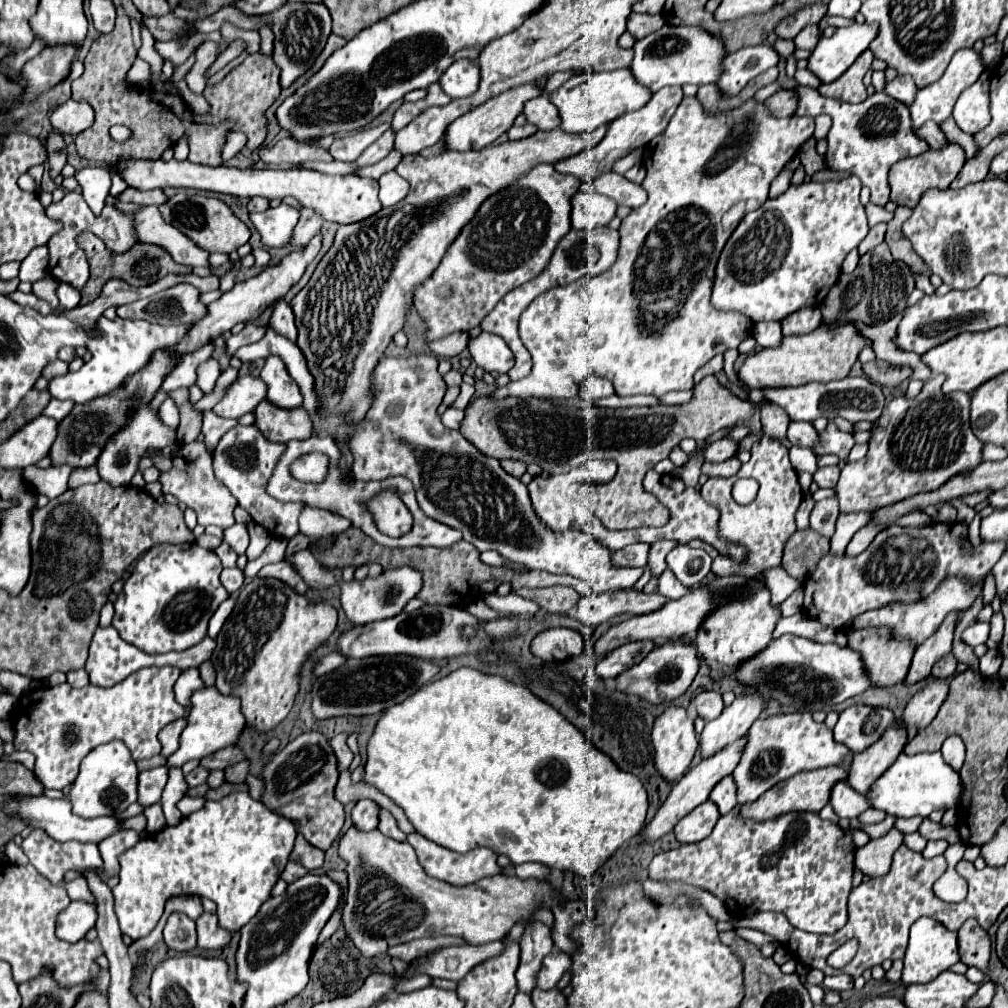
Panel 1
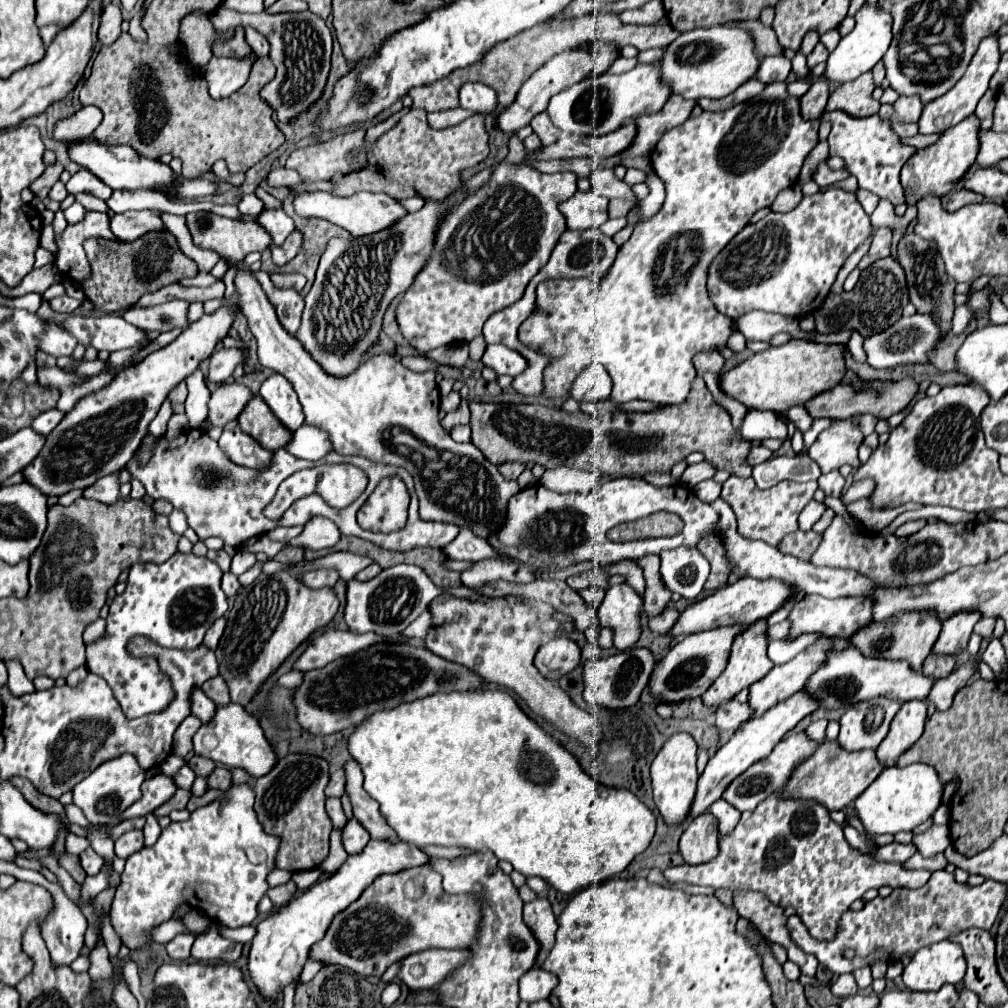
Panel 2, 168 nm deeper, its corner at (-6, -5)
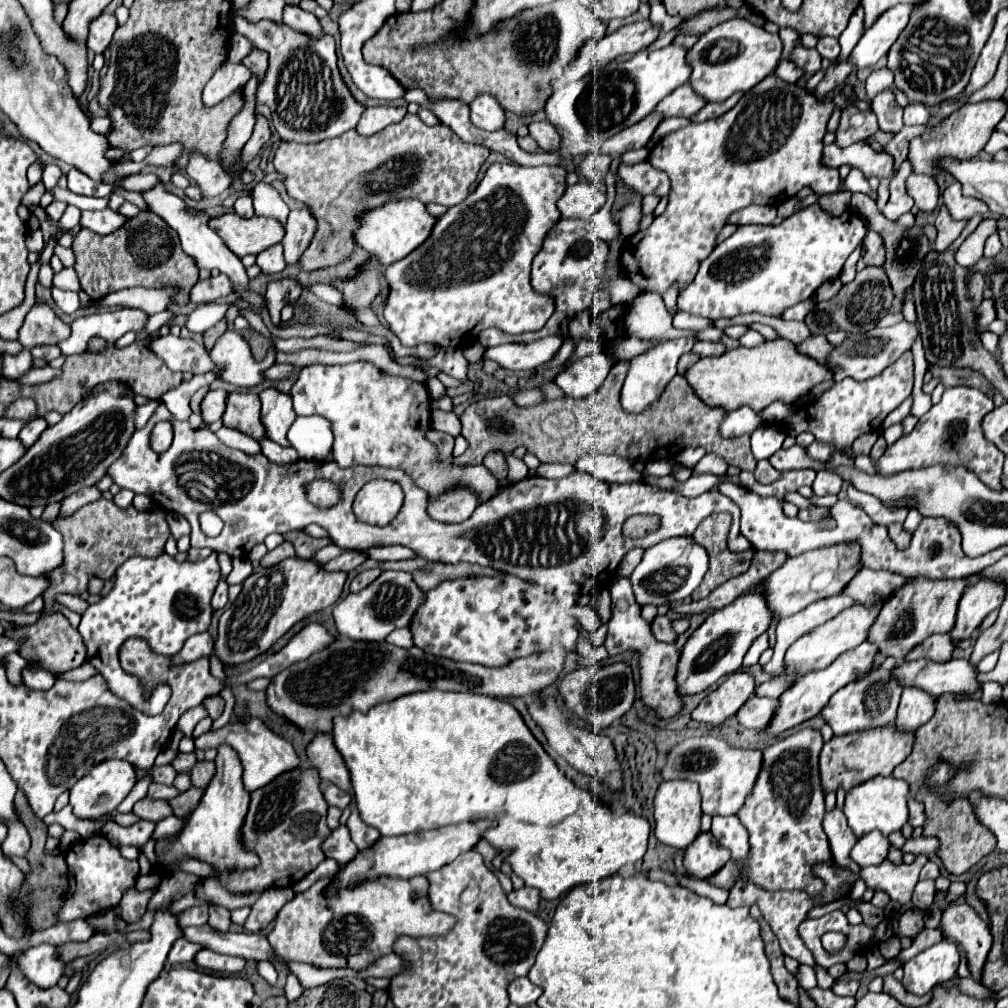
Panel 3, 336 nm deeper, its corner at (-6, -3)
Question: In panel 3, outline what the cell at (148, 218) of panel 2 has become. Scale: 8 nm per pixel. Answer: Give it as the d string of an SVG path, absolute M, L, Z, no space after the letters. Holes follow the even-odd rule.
M96 210L96 212L84 212L80 224L88 230L94 230L98 234L110 234L116 232L120 226L128 222L128 216L116 212L116 210Z

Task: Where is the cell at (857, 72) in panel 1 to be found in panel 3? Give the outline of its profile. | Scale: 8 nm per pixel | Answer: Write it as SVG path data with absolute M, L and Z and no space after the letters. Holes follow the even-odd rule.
M844 86L842 94L850 100L846 108L842 108L840 124L836 130L836 144L838 146L850 146L858 140L870 138L878 130L876 114L874 112L862 112L856 106L856 92L852 86Z

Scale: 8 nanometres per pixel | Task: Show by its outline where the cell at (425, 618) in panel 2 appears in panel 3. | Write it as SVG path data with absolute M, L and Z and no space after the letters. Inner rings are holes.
M406 626L406 628L400 628L400 630L394 630L386 640L388 640L390 644L404 646L404 648L414 646L414 642L412 642L412 632L410 632L410 628L408 628L408 626Z

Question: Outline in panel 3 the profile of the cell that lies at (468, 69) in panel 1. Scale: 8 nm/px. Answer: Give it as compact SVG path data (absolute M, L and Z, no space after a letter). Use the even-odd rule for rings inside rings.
M480 94L470 102L470 118L482 130L498 130L504 126L504 110L492 94Z

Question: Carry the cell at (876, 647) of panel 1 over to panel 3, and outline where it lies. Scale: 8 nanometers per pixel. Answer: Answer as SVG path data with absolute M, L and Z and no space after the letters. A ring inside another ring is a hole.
M924 576L912 578L912 582L884 602L876 622L868 632L868 642L878 646L882 656L904 660L912 648L924 642L924 638L930 638L932 634L948 634L952 630L964 586L966 582L962 580L930 580Z

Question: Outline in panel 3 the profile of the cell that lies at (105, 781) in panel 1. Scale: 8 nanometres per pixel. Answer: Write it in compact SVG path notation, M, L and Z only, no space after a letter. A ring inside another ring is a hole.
M108 760L94 766L82 780L78 780L70 790L70 806L78 818L100 818L104 814L114 812L120 802L130 794L136 784L136 770L130 762L124 760Z

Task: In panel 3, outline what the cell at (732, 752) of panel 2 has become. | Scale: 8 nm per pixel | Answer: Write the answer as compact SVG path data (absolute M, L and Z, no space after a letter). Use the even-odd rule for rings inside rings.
M864 642L858 648L840 654L840 658L836 658L836 662L832 662L826 670L818 670L818 672L812 672L812 674L806 674L804 678L800 678L792 688L788 688L778 698L778 706L774 710L776 714L772 716L772 722L764 728L764 732L770 734L770 736L776 736L776 734L780 734L788 728L794 728L794 726L802 724L804 720L810 720L812 716L816 716L828 704L828 700L832 698L834 692L838 692L842 686L852 682L858 672L862 672L862 670L866 672L872 666L876 650L878 650L876 646L872 646L870 642Z

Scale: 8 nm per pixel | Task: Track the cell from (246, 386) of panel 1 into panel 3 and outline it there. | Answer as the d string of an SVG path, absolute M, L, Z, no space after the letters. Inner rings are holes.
M210 390L206 398L202 400L202 418L212 424L224 416L224 406L226 406L228 392L226 390Z

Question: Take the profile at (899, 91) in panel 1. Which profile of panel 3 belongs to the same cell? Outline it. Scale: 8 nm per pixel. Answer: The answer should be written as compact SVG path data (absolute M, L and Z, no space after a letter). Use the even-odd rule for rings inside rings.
M910 102L904 106L904 124L912 126L912 124L926 124L930 118L930 110L924 104L918 102Z

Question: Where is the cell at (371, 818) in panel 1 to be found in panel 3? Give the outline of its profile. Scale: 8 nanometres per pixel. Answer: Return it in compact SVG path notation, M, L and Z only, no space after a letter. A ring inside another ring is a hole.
M338 826L336 830L332 830L332 834L324 840L322 850L328 858L338 860L338 864L346 864L358 854L358 848L352 842L346 826Z

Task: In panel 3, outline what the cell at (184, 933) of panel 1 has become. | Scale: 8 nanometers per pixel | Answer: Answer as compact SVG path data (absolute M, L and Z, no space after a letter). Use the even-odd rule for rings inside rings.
M178 938L168 954L168 962L170 964L182 964L182 962L192 962L194 960L194 954L200 950L202 946L200 944L194 944L194 942L188 942L184 938Z

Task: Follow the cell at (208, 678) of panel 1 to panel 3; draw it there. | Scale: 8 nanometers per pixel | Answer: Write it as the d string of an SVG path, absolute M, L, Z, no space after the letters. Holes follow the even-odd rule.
M214 694L212 698L206 698L206 700L202 702L202 706L208 710L210 718L216 720L216 718L222 714L222 710L224 710L224 700L222 700L218 694Z

